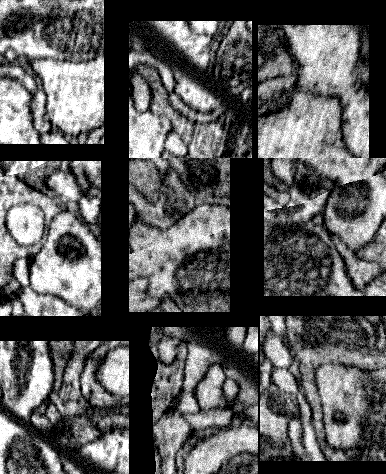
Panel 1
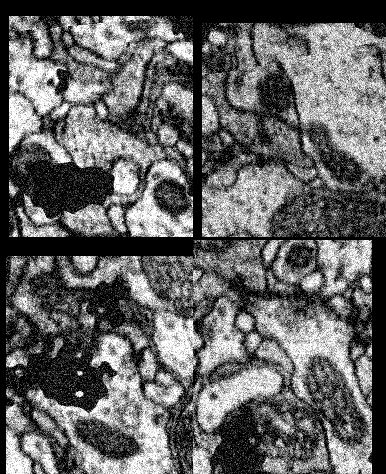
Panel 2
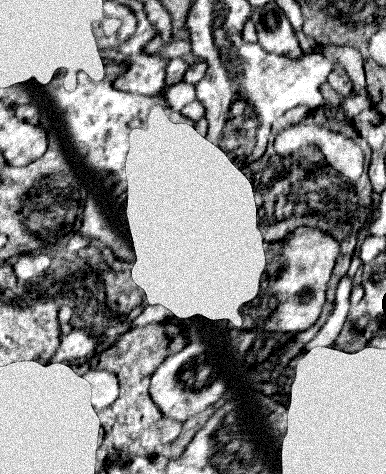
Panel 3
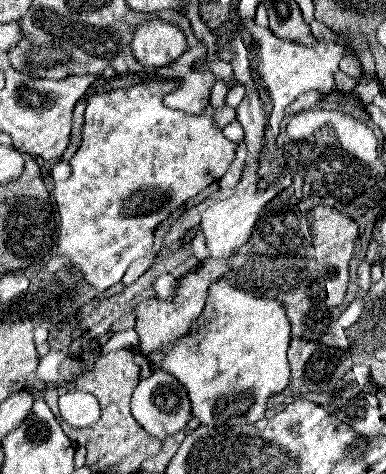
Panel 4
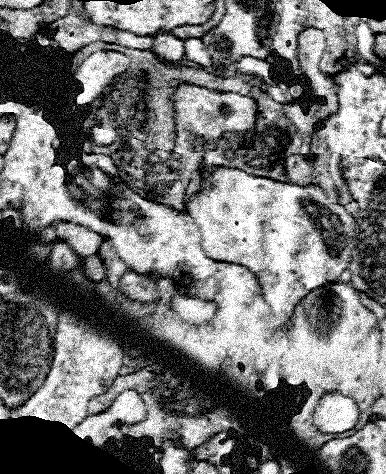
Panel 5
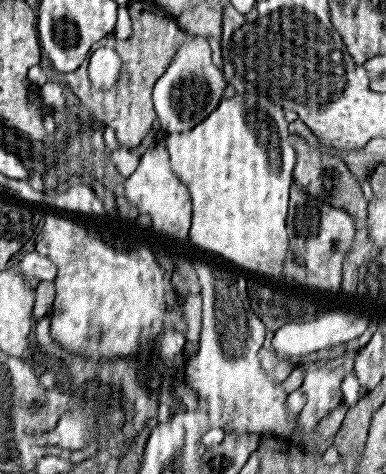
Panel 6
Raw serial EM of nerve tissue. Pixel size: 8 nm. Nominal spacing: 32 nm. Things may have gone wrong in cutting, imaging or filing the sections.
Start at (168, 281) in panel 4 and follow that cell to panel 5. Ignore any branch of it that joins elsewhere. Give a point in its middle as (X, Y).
(197, 310)

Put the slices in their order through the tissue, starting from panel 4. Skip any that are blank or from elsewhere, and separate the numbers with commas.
4, 3, 1, 5, 6, 2

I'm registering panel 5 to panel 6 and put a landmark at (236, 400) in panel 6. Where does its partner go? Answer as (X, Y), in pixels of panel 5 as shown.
(37, 158)

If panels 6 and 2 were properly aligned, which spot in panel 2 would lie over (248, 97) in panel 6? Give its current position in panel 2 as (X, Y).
(364, 188)

